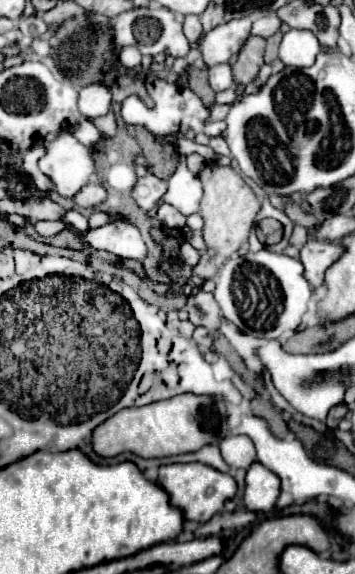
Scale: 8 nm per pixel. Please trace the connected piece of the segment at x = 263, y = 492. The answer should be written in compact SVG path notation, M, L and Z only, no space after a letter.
M252 465L245 477L243 504L253 512L268 512L274 509L280 495L280 479L262 465Z

